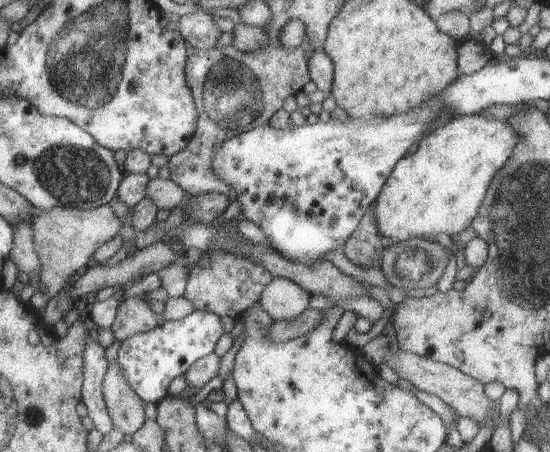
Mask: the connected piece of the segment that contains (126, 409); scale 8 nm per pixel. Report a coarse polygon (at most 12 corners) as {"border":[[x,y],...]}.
{"border":[[118,363],[102,391],[114,428],[133,436],[146,421],[144,402]]}

